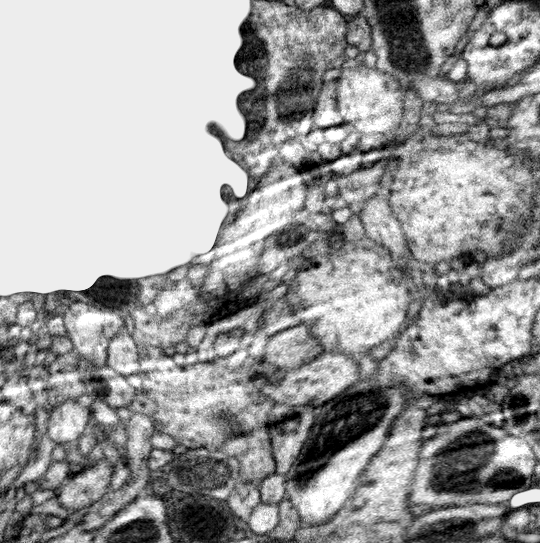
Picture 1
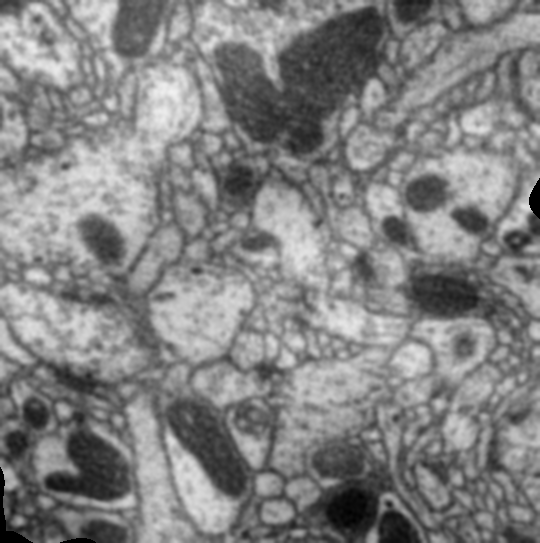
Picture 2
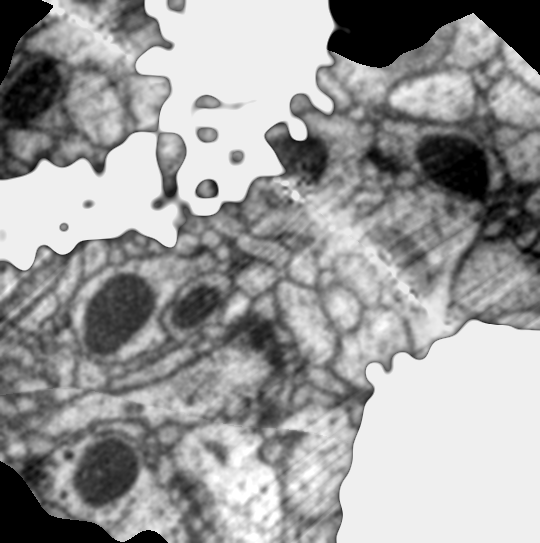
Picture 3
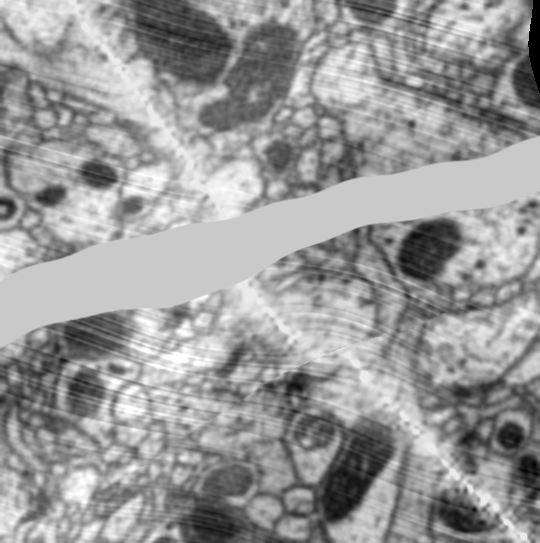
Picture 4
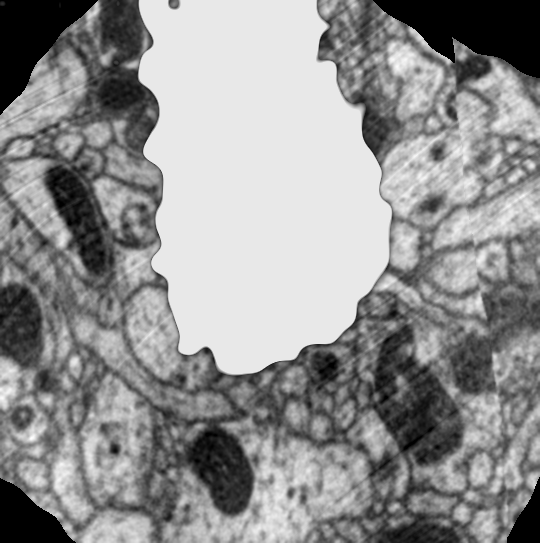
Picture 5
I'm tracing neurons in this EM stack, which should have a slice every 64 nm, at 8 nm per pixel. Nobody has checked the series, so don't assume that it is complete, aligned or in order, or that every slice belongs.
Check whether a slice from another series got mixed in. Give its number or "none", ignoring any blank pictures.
3

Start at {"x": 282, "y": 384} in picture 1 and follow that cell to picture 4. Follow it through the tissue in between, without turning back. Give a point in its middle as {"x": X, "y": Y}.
{"x": 350, "y": 401}

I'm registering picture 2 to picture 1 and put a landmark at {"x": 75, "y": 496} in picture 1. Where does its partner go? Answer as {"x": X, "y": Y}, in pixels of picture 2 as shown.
{"x": 436, "y": 494}

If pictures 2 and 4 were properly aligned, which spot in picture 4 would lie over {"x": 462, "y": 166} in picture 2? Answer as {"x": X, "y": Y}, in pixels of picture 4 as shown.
{"x": 55, "y": 149}

